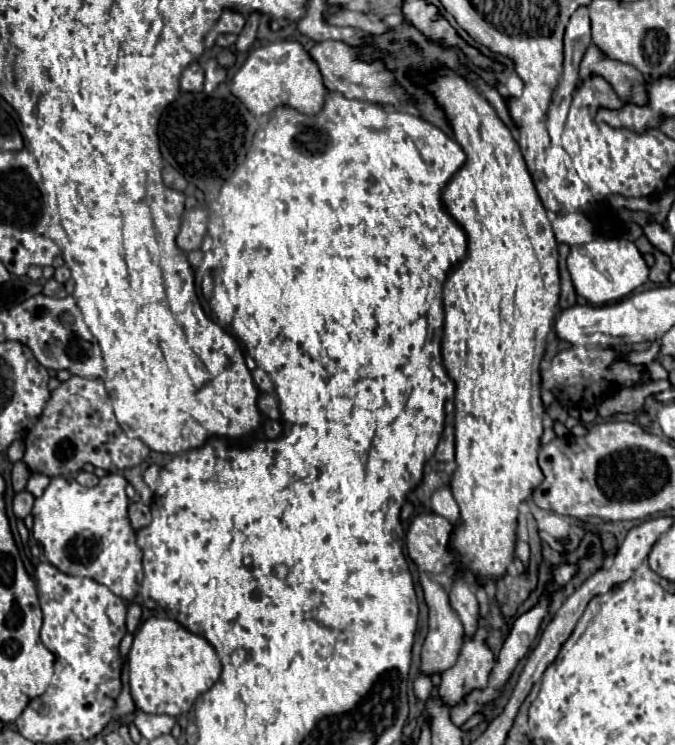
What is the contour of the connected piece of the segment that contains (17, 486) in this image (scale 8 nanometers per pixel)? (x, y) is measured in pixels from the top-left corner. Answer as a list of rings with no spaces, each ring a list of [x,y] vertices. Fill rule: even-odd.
[[[16,462],[14,468],[12,468],[12,488],[14,488],[14,492],[22,492],[26,488],[28,476],[30,476],[30,470],[26,468],[26,464]]]

